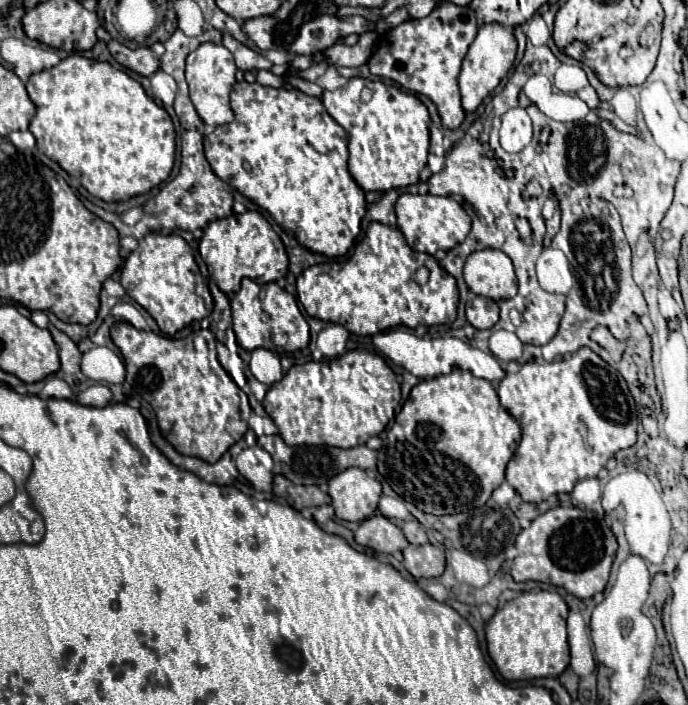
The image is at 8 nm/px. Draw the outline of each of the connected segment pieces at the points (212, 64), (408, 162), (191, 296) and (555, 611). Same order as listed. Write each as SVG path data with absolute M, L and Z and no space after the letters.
M204 42L200 44L194 52L188 54L186 58L186 82L190 86L190 100L198 112L198 116L204 120L208 126L218 126L218 124L228 124L234 120L232 108L230 108L230 90L236 82L236 64L230 54L220 44Z
M352 78L334 92L322 94L328 114L348 132L348 170L362 190L386 192L420 182L430 146L430 116L412 94L382 82Z
M146 234L138 242L138 248L126 258L120 284L126 288L126 294L156 320L166 336L174 336L190 322L206 318L214 308L214 300L198 270L192 248L176 234Z
M554 590L522 592L498 608L496 614L486 622L486 642L488 654L502 678L516 682L560 676L570 662L566 642L566 616L568 606L564 598Z

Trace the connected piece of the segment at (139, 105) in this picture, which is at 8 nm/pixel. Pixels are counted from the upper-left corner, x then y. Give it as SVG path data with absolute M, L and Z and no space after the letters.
M68 56L58 66L30 76L26 90L36 104L36 116L30 122L30 132L36 138L38 150L58 162L70 176L76 176L92 196L106 202L126 200L134 194L148 192L168 178L176 150L172 120L168 112L144 92L140 82L130 78L126 72L112 68L108 62Z

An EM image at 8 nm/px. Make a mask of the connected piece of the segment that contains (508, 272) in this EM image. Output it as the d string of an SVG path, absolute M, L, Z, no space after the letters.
M478 250L472 252L464 264L466 286L492 300L504 300L516 296L516 274L512 260L502 250Z

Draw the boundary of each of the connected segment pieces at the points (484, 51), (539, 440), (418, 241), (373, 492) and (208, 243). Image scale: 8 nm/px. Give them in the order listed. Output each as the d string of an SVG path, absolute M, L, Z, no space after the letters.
M484 24L478 30L476 40L470 44L470 50L464 58L460 80L458 80L464 112L474 112L480 106L480 102L500 84L500 80L508 76L514 58L516 58L516 38L510 30L502 28L500 24Z
M590 348L566 356L562 362L538 364L528 362L518 372L510 372L498 386L502 408L518 420L522 440L516 456L508 462L506 480L522 496L524 502L538 504L554 494L572 492L574 484L584 478L596 478L606 462L622 448L636 444L636 406L624 378Z
M402 194L396 200L396 216L398 216L398 228L402 230L408 246L414 252L426 252L432 256L438 250L452 250L454 246L462 244L470 232L470 216L450 196Z
M346 468L330 480L328 494L340 520L362 522L374 516L382 494L382 486L364 470Z
M258 212L232 214L230 218L214 220L212 224L208 224L200 240L200 256L206 262L212 280L224 294L238 292L242 278L266 284L282 280L288 272L286 248L270 222Z

